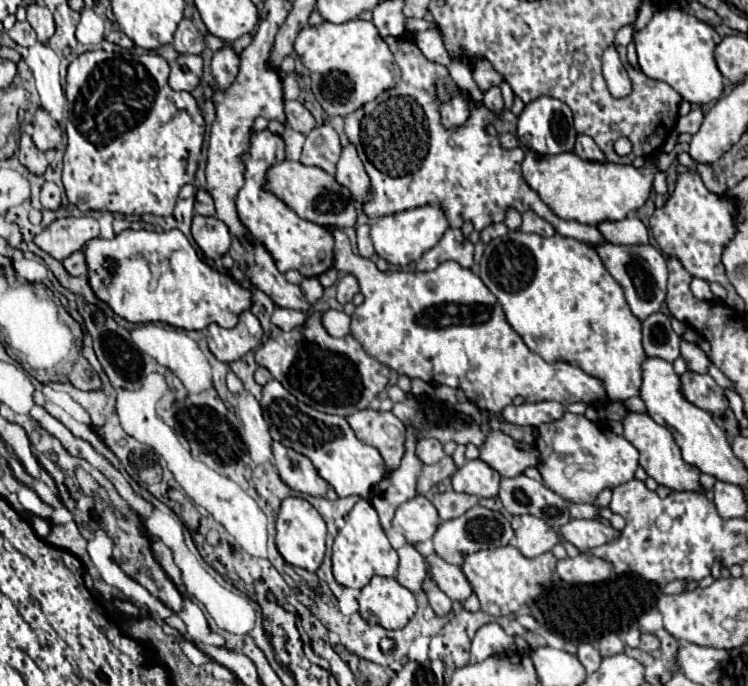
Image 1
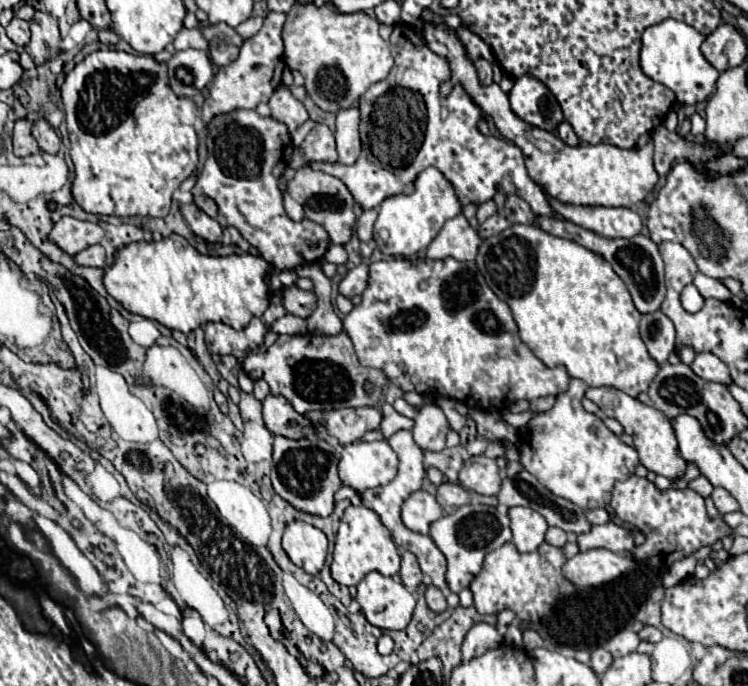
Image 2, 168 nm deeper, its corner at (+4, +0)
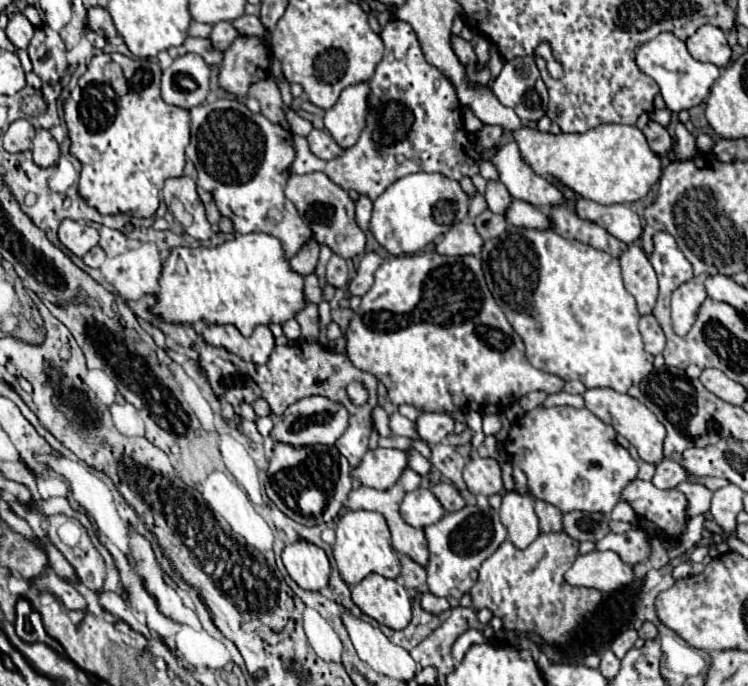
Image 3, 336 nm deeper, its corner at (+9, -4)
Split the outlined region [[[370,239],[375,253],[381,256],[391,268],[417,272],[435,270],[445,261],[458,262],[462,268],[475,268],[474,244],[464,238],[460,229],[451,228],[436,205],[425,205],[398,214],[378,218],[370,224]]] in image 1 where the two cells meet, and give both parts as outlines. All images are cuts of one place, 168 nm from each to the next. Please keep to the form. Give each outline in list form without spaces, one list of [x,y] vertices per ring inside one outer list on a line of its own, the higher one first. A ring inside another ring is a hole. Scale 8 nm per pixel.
[[[425,205],[398,214],[383,216],[371,222],[370,239],[372,239],[375,253],[386,260],[391,268],[408,271],[421,259],[424,252],[437,245],[449,227],[439,206]]]
[[[449,227],[437,245],[424,252],[412,270],[428,272],[435,270],[439,264],[445,261],[458,262],[462,268],[472,269],[476,266],[473,252],[474,244],[468,238],[464,238],[461,230]]]

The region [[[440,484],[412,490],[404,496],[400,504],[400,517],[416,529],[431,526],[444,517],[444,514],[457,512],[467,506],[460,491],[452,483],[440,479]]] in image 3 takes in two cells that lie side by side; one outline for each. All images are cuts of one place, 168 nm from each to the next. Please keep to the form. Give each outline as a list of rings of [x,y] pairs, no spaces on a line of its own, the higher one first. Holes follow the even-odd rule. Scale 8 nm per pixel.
[[[442,479],[439,481],[440,484],[436,484],[436,486],[432,485],[430,489],[447,513],[457,512],[464,508],[464,506],[467,506],[465,499],[460,495],[460,491],[452,483]]]
[[[422,485],[417,490],[412,490],[404,496],[400,504],[400,517],[416,529],[423,529],[426,526],[431,526],[447,514],[442,504],[430,487]]]

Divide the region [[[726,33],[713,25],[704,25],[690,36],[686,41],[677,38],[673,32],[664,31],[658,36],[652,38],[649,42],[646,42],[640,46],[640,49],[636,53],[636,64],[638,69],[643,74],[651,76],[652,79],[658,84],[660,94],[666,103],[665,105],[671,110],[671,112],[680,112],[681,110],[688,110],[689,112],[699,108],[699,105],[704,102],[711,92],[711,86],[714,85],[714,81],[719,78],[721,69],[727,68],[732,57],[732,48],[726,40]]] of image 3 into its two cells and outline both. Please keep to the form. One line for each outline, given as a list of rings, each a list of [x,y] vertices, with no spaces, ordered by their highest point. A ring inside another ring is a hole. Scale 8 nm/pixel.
[[[704,25],[690,36],[685,43],[694,60],[727,68],[732,57],[732,48],[726,40],[726,33],[713,25]]]
[[[664,31],[640,46],[636,53],[636,64],[643,74],[651,76],[658,84],[660,94],[671,112],[688,110],[689,112],[699,108],[711,92],[711,86],[719,78],[721,69],[714,64],[694,60],[685,41],[677,38],[673,32]]]

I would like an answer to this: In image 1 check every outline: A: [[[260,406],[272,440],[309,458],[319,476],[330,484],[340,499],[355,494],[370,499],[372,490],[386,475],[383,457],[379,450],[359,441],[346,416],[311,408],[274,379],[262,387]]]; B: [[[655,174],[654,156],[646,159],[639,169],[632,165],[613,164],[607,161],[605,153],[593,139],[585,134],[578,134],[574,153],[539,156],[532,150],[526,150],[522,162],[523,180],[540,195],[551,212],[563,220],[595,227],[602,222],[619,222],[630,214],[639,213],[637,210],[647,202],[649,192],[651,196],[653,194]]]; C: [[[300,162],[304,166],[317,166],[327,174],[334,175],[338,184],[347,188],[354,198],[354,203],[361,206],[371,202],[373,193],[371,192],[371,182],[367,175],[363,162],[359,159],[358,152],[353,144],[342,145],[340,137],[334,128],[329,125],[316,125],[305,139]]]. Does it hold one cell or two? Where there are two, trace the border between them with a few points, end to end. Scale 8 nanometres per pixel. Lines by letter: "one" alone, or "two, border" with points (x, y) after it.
A: one
B: two, border (573, 153), (576, 153), (586, 161), (607, 161)
C: two, border (343, 146), (339, 159), (335, 164), (334, 174)

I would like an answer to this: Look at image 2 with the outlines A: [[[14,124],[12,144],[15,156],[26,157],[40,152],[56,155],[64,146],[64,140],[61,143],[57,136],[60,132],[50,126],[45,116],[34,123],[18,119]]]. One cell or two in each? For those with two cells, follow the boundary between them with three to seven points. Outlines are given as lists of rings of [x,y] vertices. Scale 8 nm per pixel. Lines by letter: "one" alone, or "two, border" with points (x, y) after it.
A: two, border (33, 123), (31, 135), (41, 151)

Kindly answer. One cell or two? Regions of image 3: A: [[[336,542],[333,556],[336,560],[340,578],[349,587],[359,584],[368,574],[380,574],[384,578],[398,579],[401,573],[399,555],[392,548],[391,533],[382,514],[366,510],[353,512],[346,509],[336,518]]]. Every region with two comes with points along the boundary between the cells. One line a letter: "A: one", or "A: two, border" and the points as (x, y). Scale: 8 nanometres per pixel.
A: one

